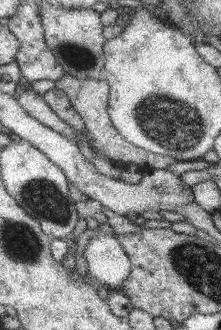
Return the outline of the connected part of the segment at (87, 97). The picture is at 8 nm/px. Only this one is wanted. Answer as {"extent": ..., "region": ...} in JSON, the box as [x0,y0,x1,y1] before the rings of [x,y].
{"extent":[55,73,176,172],"region":[[[66,73],[64,77],[55,83],[55,89],[62,90],[71,100],[71,104],[82,115],[86,123],[86,129],[92,135],[93,150],[102,151],[109,156],[112,161],[120,161],[126,166],[136,164],[142,168],[147,168],[149,172],[153,170],[166,170],[168,166],[174,164],[176,160],[171,156],[150,153],[139,146],[132,144],[128,139],[120,134],[116,129],[110,116],[109,101],[111,98],[111,87],[105,80],[82,80]]]}

